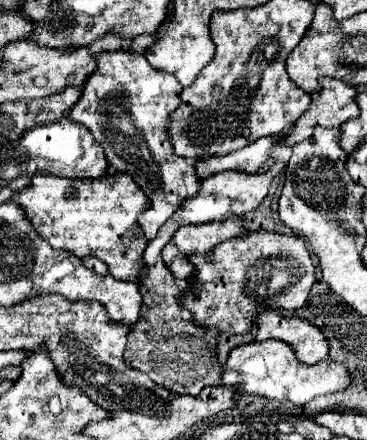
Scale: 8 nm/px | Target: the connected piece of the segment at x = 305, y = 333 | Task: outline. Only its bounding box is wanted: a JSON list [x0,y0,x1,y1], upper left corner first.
[256,312,330,364]

